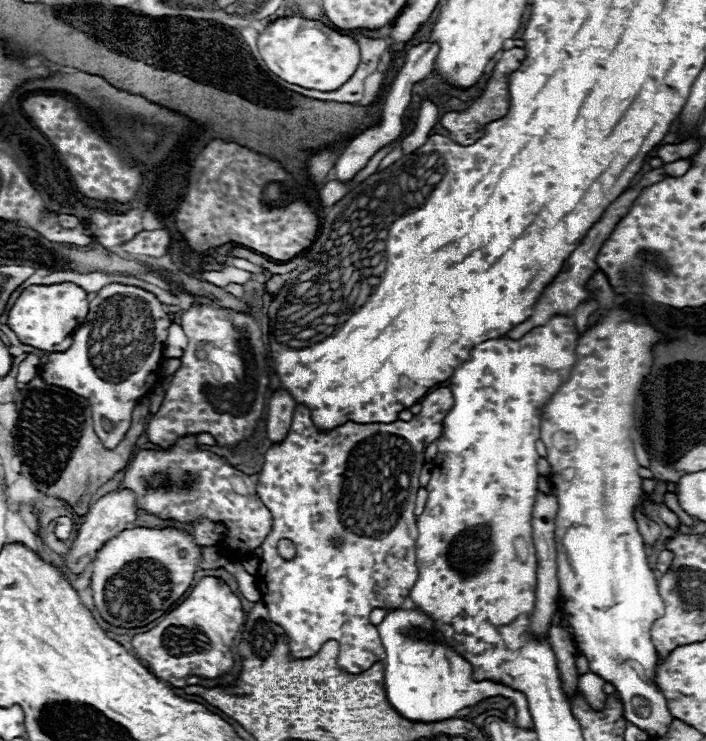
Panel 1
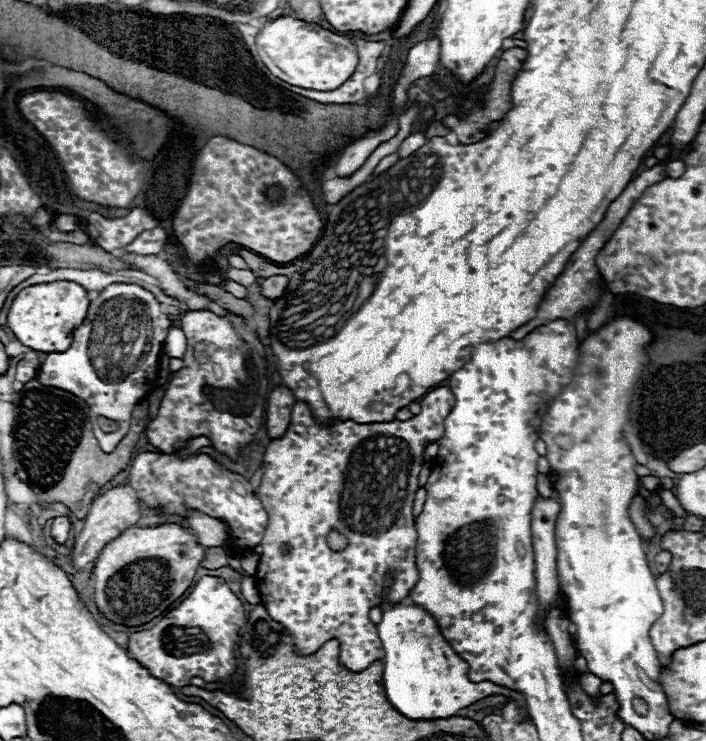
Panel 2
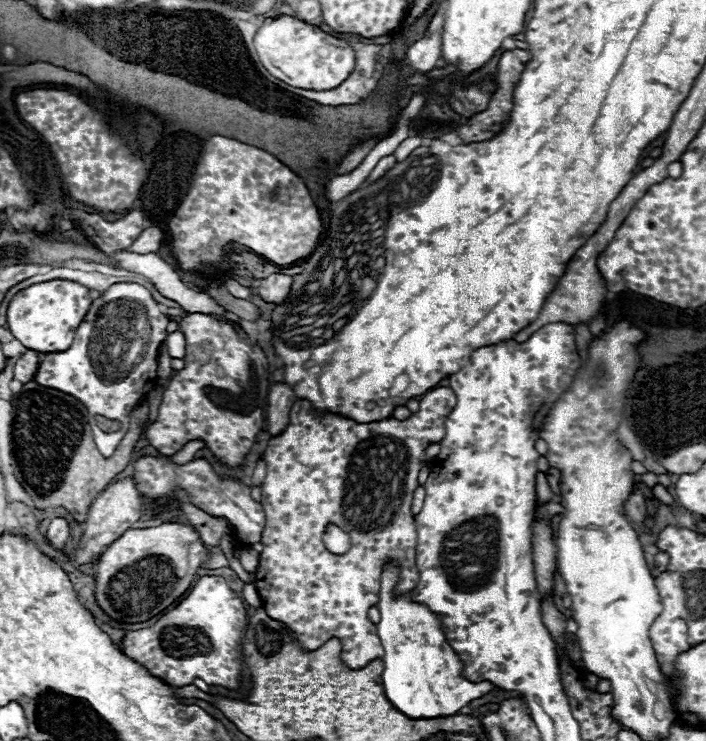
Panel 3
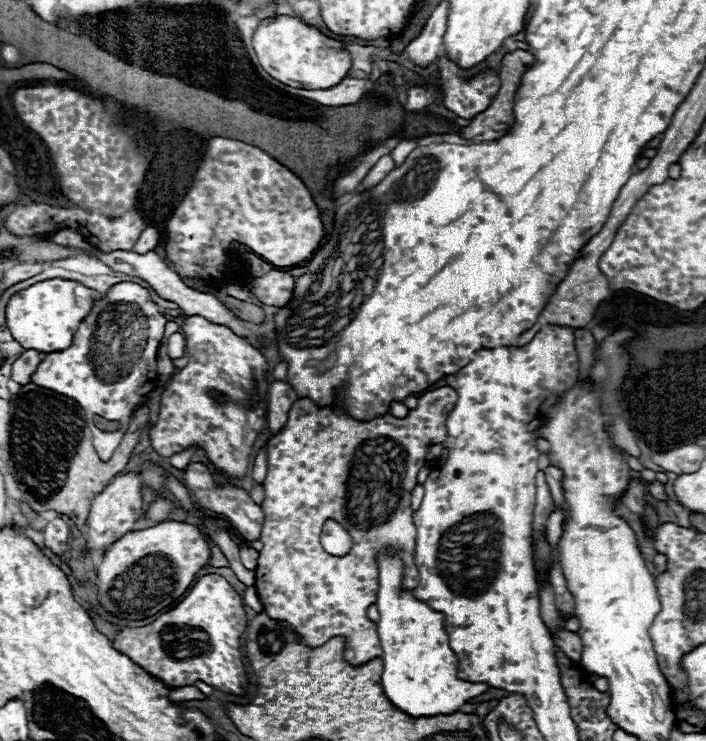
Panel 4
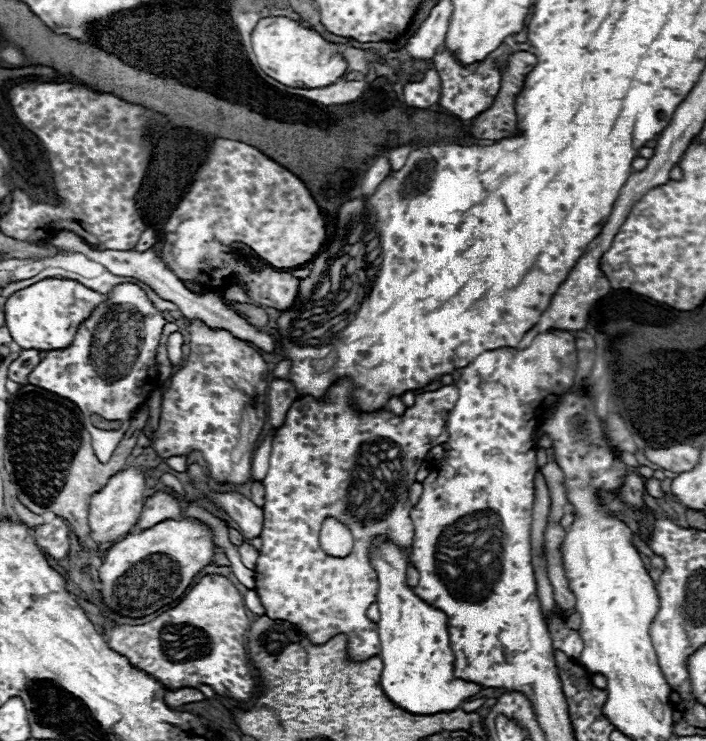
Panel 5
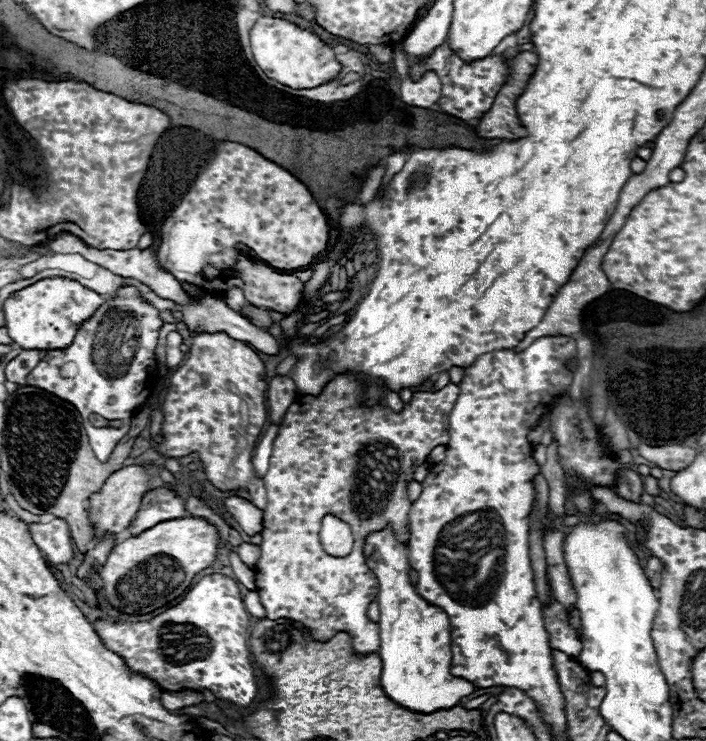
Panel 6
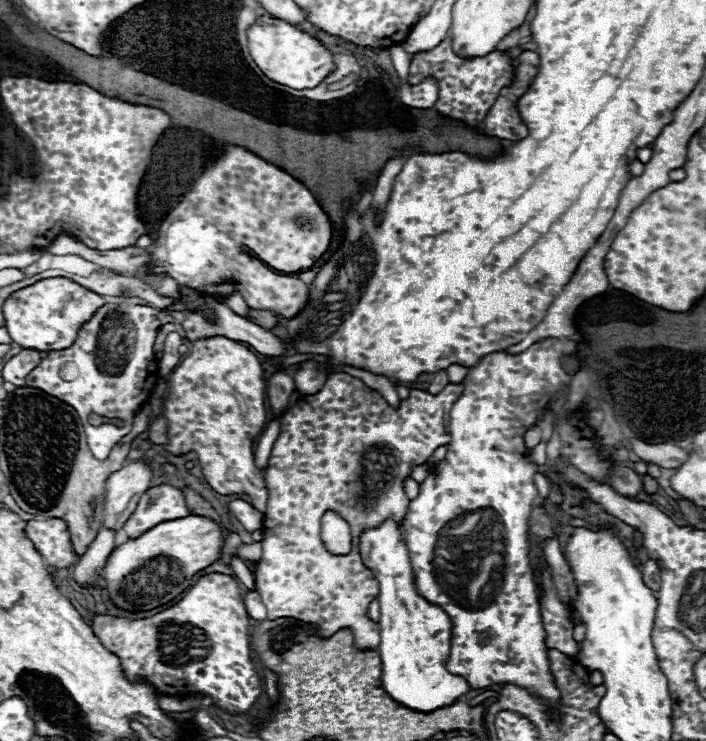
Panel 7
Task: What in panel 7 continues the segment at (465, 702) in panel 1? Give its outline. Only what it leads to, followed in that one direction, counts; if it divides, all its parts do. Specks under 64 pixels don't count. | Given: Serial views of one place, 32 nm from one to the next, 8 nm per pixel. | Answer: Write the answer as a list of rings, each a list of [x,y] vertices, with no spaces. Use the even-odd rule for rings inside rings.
[[[388,518],[380,526],[364,530],[360,534],[358,548],[362,562],[374,572],[374,578],[380,584],[380,592],[376,596],[380,602],[378,652],[382,658],[384,690],[398,704],[418,712],[432,712],[436,708],[450,706],[470,690],[462,676],[450,674],[444,668],[444,660],[450,654],[452,620],[442,608],[430,604],[418,594],[410,552],[398,524]]]

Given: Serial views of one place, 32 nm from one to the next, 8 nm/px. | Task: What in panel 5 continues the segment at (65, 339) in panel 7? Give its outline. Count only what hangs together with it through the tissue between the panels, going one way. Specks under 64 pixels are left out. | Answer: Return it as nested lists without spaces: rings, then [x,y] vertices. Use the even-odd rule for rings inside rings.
[[[46,278],[24,290],[14,292],[6,304],[6,328],[10,330],[12,340],[20,348],[38,348],[38,350],[62,350],[68,348],[76,336],[78,326],[92,314],[92,310],[104,300],[102,294],[82,286],[76,280],[66,278]]]

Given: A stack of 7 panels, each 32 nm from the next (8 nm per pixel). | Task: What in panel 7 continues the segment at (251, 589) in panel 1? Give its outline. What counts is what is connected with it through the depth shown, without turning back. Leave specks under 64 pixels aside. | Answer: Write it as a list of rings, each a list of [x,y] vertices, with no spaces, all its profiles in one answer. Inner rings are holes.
[[[250,590],[250,592],[244,596],[244,604],[246,604],[246,610],[248,610],[248,614],[250,614],[252,620],[256,620],[256,622],[266,620],[266,606],[262,604],[260,596],[258,596],[254,590]]]

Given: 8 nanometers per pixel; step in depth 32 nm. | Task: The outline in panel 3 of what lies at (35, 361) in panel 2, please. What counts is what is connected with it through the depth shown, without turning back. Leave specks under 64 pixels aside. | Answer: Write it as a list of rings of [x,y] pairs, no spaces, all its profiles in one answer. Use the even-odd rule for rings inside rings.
[[[26,350],[14,364],[14,380],[26,384],[34,378],[34,372],[38,370],[40,364],[40,354],[34,350]]]

